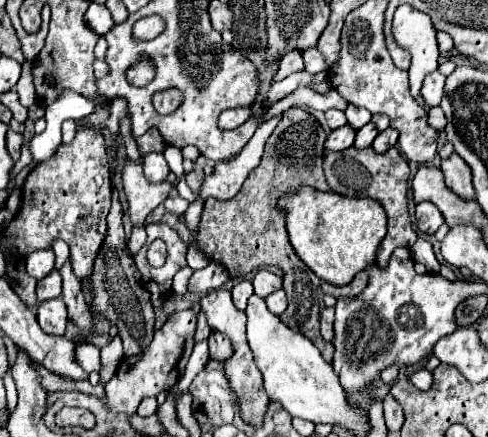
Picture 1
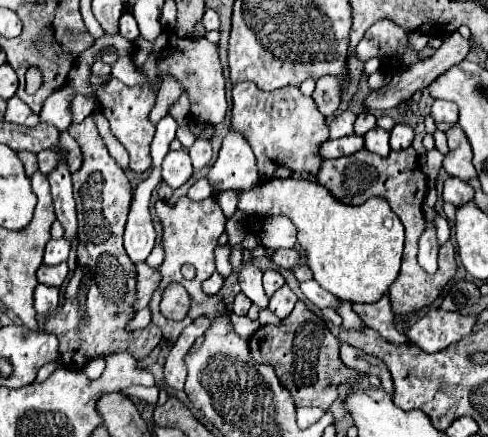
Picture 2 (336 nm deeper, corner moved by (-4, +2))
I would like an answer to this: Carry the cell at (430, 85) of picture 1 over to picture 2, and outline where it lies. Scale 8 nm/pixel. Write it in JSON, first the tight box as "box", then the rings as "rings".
{"box":[432,99,458,125],"rings":[[[436,99],[432,103],[432,117],[434,121],[444,121],[444,123],[450,123],[454,125],[458,121],[458,107],[450,101],[442,101],[442,99]]]}

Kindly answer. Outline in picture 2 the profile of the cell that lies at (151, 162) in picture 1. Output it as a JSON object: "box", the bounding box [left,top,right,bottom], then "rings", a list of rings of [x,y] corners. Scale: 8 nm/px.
{"box":[162,149,192,189],"rings":[[[186,149],[170,151],[162,161],[162,181],[166,181],[172,189],[178,189],[192,177],[192,163]]]}

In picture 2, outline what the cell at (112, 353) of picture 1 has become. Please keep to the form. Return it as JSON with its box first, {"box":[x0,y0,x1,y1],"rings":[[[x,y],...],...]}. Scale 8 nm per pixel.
{"box":[136,261,162,309],"rings":[[[140,261],[136,265],[136,271],[138,271],[138,303],[136,303],[136,309],[142,309],[150,303],[152,291],[158,287],[156,279],[160,279],[162,275],[158,275],[158,271],[148,267],[144,261]]]}

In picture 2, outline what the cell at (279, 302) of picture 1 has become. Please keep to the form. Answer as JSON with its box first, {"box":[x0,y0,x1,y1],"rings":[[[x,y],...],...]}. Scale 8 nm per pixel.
{"box":[268,285,298,319],"rings":[[[284,285],[284,287],[280,287],[280,289],[270,297],[268,309],[270,309],[276,317],[284,319],[284,317],[288,317],[288,315],[292,313],[296,301],[298,301],[298,299],[296,299],[296,295],[292,293],[292,289],[290,289],[288,285]]]}

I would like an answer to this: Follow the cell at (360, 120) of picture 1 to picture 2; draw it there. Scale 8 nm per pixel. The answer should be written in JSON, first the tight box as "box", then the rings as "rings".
{"box":[354,113,376,135],"rings":[[[360,113],[358,117],[356,117],[356,123],[354,123],[354,131],[356,131],[356,135],[366,135],[370,129],[374,129],[376,127],[376,117],[372,115],[372,113]]]}

